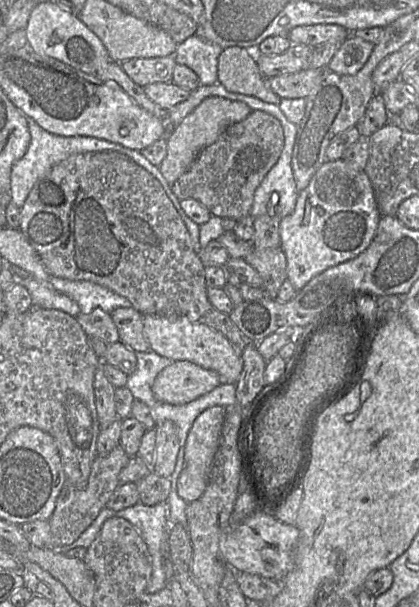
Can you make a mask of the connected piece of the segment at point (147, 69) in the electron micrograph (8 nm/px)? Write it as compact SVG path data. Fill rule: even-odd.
M175 52L166 57L135 58L121 63L126 74L143 88L152 83L171 83L176 65Z

